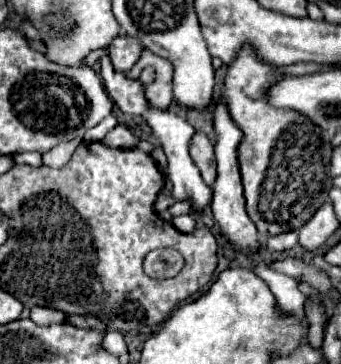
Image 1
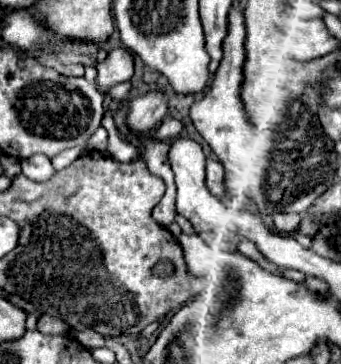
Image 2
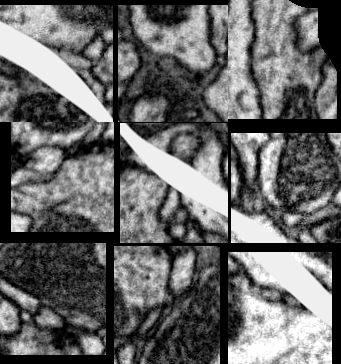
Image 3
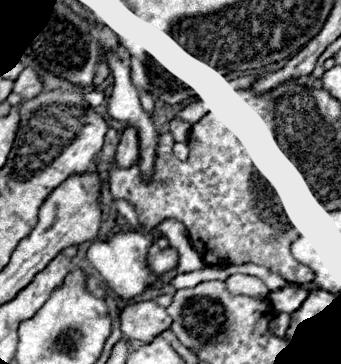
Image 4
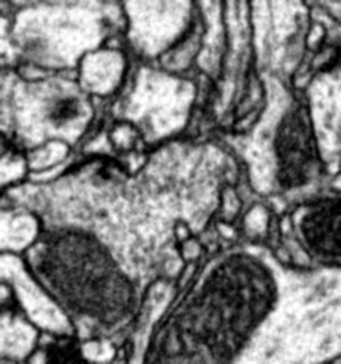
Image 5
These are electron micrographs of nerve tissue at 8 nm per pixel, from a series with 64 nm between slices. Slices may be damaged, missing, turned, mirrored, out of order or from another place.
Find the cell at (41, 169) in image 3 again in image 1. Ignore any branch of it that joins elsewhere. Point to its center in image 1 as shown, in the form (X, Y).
(28, 158)

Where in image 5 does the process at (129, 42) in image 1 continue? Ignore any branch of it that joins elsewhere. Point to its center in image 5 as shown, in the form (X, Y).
(101, 73)

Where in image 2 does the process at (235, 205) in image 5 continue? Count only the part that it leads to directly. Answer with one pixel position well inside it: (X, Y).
(214, 169)

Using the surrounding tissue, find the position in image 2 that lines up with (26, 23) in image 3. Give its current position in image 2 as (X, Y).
(18, 36)

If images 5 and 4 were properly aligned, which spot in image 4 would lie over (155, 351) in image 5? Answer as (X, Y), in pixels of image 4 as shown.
(295, 46)

